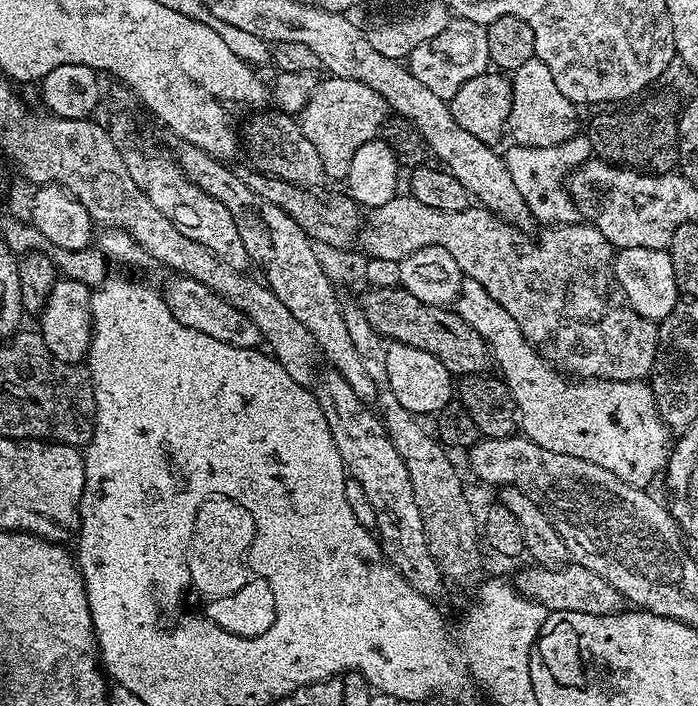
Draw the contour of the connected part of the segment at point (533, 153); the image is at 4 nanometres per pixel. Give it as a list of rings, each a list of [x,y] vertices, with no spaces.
[[[578,134],[569,140],[555,142],[516,142],[511,146],[513,148],[505,151],[503,158],[510,170],[510,178],[514,178],[526,206],[532,212],[532,220],[541,220],[544,226],[577,223],[581,215],[572,195],[568,193],[566,177],[572,169],[580,168],[593,159],[588,135]]]

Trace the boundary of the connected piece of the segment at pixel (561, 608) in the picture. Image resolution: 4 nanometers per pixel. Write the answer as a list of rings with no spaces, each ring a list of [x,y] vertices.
[[[565,562],[559,566],[531,566],[520,572],[514,579],[515,587],[528,600],[538,602],[549,612],[577,612],[578,614],[617,615],[625,607],[624,595],[606,578],[586,570],[586,566],[575,562]]]

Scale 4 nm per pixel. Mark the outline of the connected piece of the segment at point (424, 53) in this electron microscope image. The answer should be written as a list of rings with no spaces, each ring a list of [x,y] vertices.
[[[459,18],[449,19],[446,30],[442,34],[434,34],[430,42],[422,42],[422,46],[414,46],[412,53],[406,57],[406,67],[412,71],[414,78],[438,94],[438,98],[449,101],[462,85],[470,82],[470,78],[478,78],[478,74],[489,71],[490,46],[488,45],[488,29],[485,25]]]

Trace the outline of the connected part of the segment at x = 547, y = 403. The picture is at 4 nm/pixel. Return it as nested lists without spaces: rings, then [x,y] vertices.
[[[465,279],[460,285],[460,297],[454,305],[455,312],[486,341],[498,375],[516,403],[518,428],[523,435],[534,441],[542,450],[554,450],[554,454],[570,454],[574,458],[582,458],[586,462],[594,462],[594,466],[602,466],[610,470],[622,482],[635,488],[647,489],[652,479],[665,471],[670,451],[670,433],[658,414],[656,399],[652,393],[651,383],[644,380],[581,380],[565,378],[557,368],[543,360],[530,346],[530,342],[522,334],[518,322],[478,286],[478,282]]]

